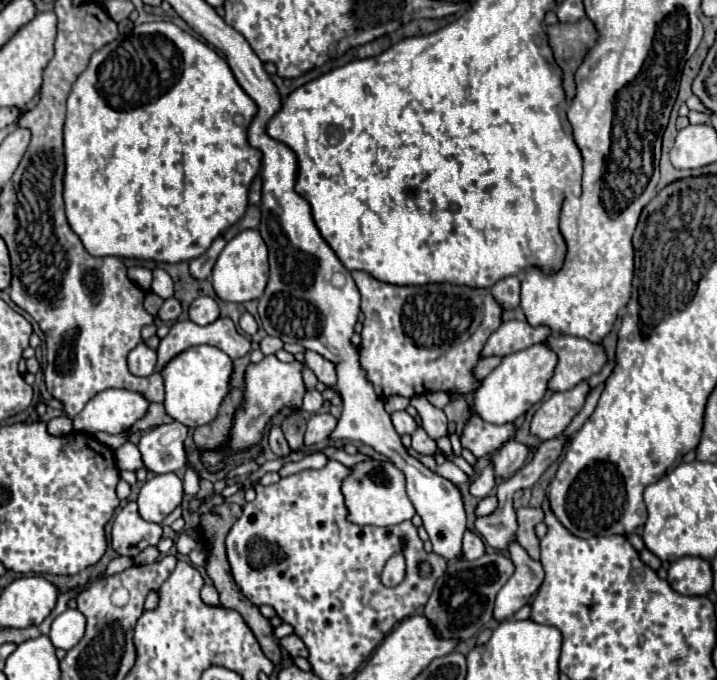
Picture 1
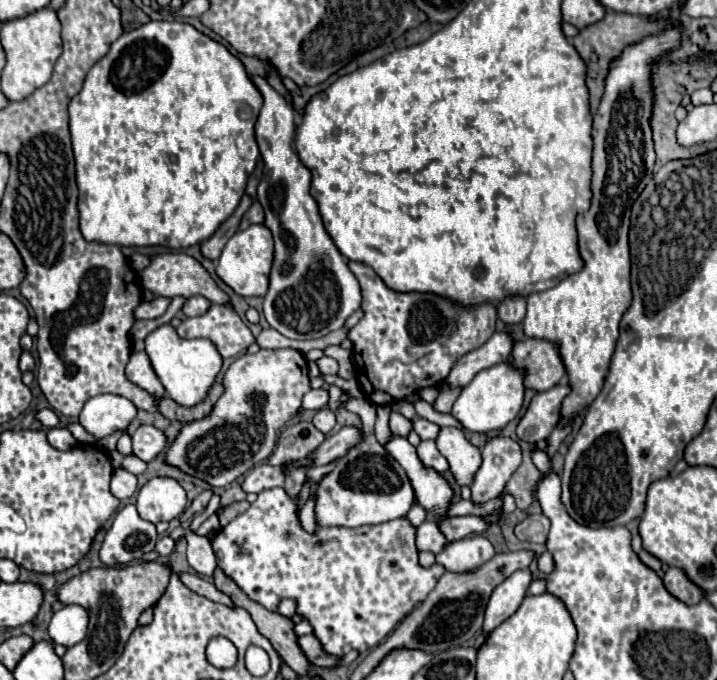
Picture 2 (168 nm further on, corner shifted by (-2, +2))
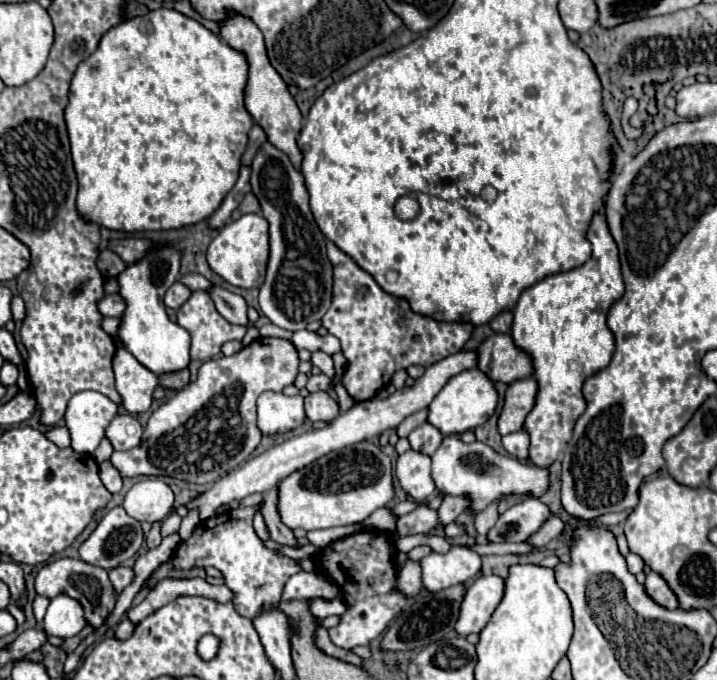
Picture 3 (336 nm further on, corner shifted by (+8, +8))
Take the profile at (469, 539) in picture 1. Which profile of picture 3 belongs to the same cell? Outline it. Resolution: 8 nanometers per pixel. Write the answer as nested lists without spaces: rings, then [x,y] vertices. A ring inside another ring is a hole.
[[[452,546],[448,554],[436,554],[420,560],[422,584],[428,592],[440,592],[444,588],[474,580],[480,572],[480,556],[466,546]]]

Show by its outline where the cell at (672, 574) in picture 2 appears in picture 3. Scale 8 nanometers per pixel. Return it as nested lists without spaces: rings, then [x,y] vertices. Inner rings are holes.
[[[648,572],[646,582],[644,582],[646,594],[660,606],[668,608],[668,610],[676,610],[678,608],[678,600],[674,596],[674,592],[668,588],[668,584],[662,580],[662,576],[658,576],[656,572]]]

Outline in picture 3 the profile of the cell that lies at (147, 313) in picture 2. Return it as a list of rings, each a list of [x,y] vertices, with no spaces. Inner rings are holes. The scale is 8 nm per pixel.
[[[106,294],[102,300],[98,300],[98,312],[102,316],[114,316],[120,318],[124,312],[124,300],[118,294]]]

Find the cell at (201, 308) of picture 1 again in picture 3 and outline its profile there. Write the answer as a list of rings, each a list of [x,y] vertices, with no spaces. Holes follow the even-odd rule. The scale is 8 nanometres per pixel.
[[[174,282],[164,294],[164,304],[168,308],[180,308],[190,298],[190,292],[192,290],[188,286],[184,286],[182,282]]]

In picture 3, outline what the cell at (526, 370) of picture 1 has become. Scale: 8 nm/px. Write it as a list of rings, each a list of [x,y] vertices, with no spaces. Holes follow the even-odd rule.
[[[470,368],[470,370],[464,370],[456,376],[452,376],[442,386],[442,390],[436,394],[436,398],[428,406],[426,420],[434,428],[438,428],[444,436],[462,434],[466,430],[474,430],[476,426],[484,424],[488,420],[488,416],[492,416],[496,404],[498,404],[498,394],[494,390],[494,382],[486,376],[482,376],[482,372],[478,372],[478,368]]]

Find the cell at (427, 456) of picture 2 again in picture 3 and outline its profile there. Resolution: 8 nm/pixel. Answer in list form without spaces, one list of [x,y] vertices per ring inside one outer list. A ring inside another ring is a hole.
[[[408,450],[402,456],[398,456],[396,478],[402,490],[416,502],[422,502],[436,490],[430,476],[430,458],[414,450]]]

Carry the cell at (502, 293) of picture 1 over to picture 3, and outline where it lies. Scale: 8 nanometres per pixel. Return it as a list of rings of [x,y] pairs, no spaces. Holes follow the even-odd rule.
[[[502,312],[490,322],[490,328],[498,334],[510,334],[510,326],[512,326],[512,312]]]

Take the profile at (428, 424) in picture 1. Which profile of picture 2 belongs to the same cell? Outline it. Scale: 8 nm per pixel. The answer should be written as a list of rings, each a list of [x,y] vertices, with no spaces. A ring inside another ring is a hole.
[[[440,428],[436,438],[438,450],[450,462],[450,470],[460,486],[470,486],[476,470],[480,468],[480,450],[466,440],[466,434],[458,428]]]

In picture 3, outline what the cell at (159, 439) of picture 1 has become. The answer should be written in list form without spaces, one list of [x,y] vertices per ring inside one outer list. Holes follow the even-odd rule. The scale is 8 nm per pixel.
[[[116,414],[104,430],[114,450],[130,450],[142,442],[142,426],[130,414]]]

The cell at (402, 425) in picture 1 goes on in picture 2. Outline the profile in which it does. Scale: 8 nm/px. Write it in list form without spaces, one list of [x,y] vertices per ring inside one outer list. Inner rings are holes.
[[[414,418],[414,420],[412,420],[412,428],[414,428],[414,432],[416,432],[422,440],[434,440],[436,434],[438,434],[438,430],[440,430],[436,424],[432,424],[432,422],[424,420],[424,418]]]

